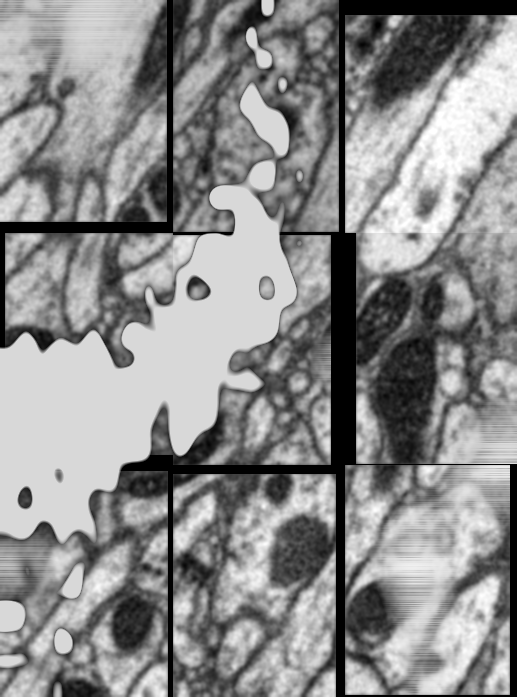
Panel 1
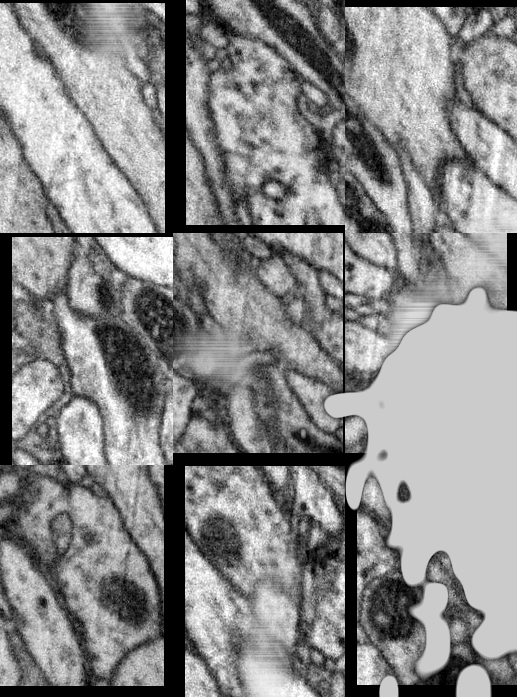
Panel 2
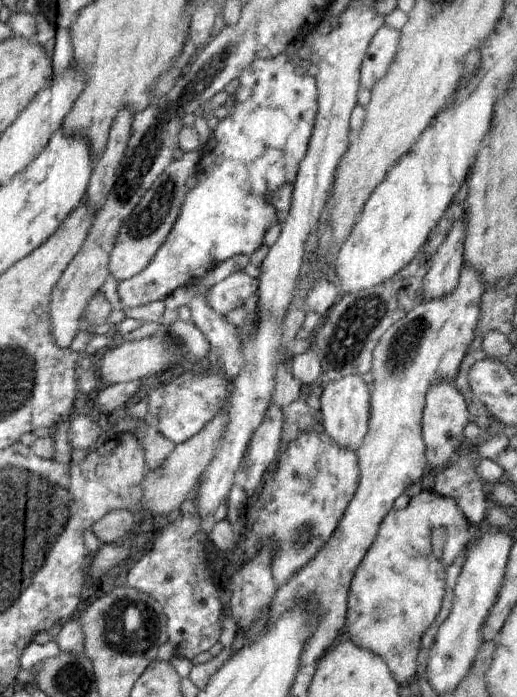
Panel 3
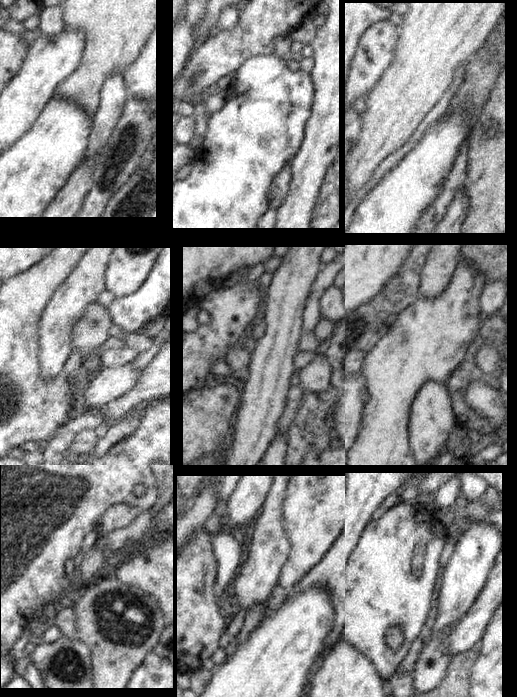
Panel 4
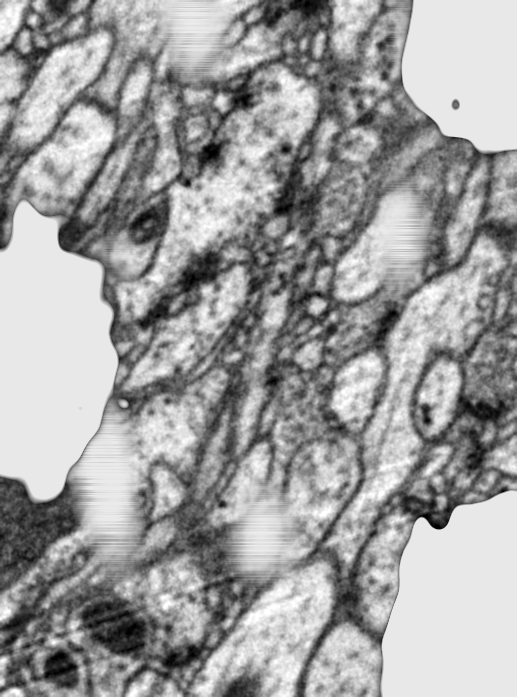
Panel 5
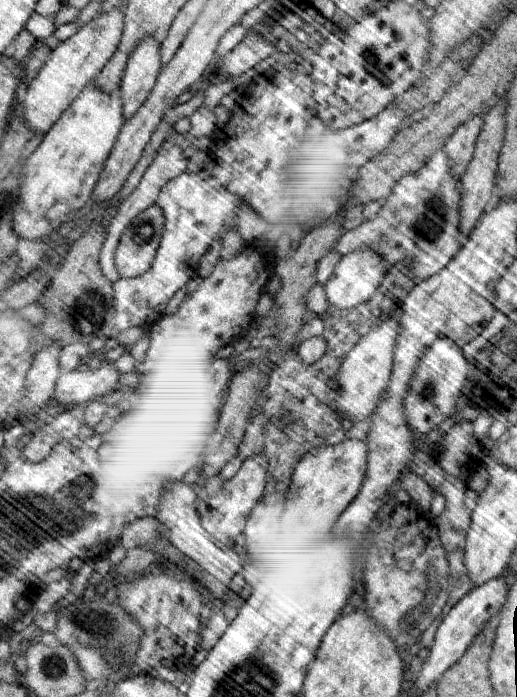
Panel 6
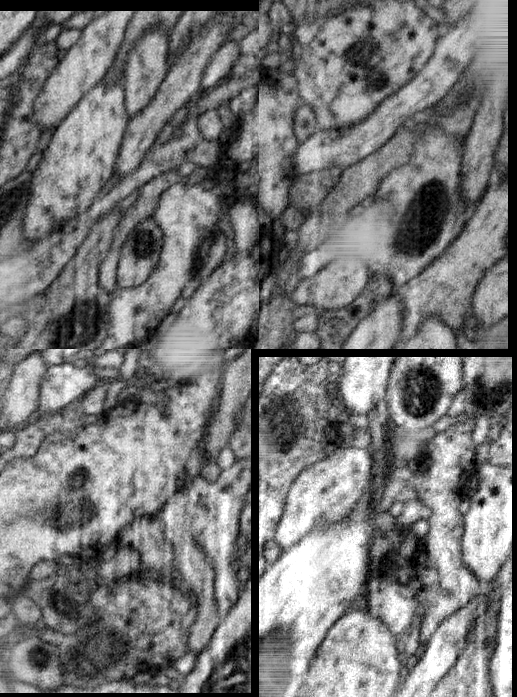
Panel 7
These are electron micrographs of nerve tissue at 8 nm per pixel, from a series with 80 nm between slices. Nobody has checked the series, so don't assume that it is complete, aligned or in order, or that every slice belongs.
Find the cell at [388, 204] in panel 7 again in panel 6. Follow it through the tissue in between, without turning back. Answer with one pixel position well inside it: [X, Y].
[419, 223]

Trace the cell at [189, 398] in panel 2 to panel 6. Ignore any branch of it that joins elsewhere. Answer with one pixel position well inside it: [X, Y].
[363, 376]

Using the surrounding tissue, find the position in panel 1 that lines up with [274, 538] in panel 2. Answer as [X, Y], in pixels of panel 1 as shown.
[245, 546]

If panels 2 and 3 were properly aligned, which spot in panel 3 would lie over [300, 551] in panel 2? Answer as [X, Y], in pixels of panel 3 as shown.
[228, 550]

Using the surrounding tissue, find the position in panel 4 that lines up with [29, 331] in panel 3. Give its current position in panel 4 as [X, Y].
[26, 346]

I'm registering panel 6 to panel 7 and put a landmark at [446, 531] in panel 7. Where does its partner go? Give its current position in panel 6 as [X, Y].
[451, 523]

